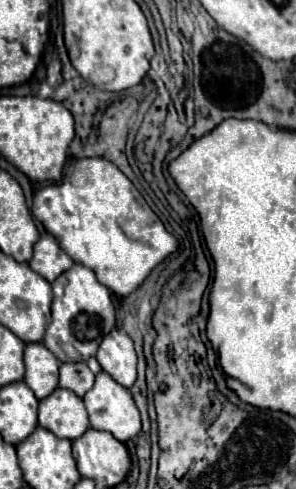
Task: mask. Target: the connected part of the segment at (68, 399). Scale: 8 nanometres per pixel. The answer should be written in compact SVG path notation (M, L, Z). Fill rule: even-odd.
M55 388L55 392L39 400L39 426L59 438L79 438L89 428L83 400L67 388Z

